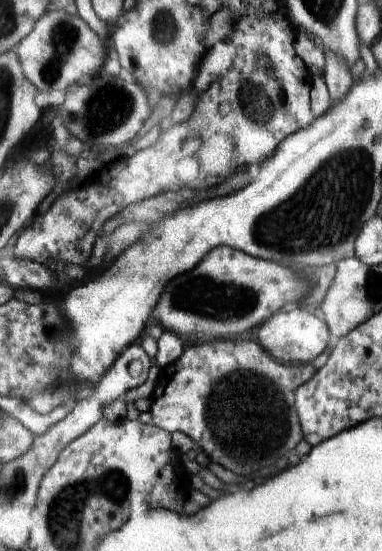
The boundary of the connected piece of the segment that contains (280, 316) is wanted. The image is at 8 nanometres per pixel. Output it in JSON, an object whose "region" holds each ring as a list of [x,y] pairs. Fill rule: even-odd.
{"region":[[[287,306],[278,311],[260,330],[256,331],[255,339],[279,363],[293,363],[298,365],[310,364],[325,352],[325,348],[332,340],[330,329],[326,321],[313,312],[303,310],[301,306]]]}

